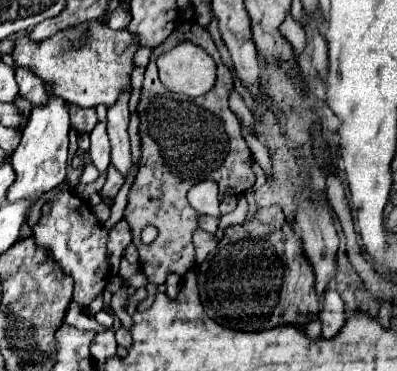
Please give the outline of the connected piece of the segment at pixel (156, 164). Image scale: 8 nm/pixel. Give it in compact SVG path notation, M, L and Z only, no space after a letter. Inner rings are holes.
M196 22L178 24L172 36L164 44L156 46L150 56L138 104L142 166L128 194L124 218L128 218L134 236L132 242L140 252L140 268L152 284L164 284L166 276L172 272L182 276L190 268L190 258L194 258L194 254L188 254L188 242L192 242L192 234L198 230L198 220L202 214L188 204L188 188L196 186L202 180L212 180L220 188L218 198L224 200L226 190L240 194L240 188L250 188L254 184L254 174L250 170L250 150L242 138L238 118L228 108L228 94L232 86L234 78L222 64L216 44L212 42L208 30L196 26ZM180 40L190 40L196 46L204 48L218 66L214 88L200 98L174 94L158 78L156 58L162 52L168 52L168 48L174 48ZM148 224L158 228L158 238L150 246L140 242L140 232Z

